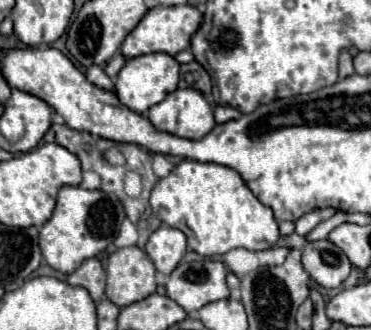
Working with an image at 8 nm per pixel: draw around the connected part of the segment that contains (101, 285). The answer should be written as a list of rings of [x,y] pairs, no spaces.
[[[89,258],[81,264],[79,270],[75,270],[73,274],[67,276],[67,282],[71,286],[85,288],[91,294],[93,302],[97,304],[105,292],[105,270],[97,258]]]

